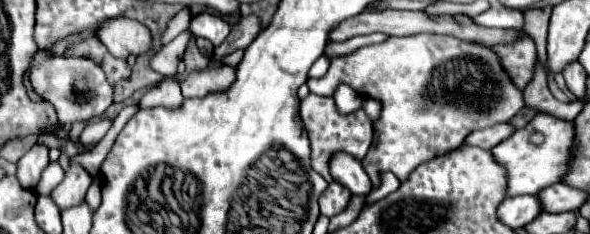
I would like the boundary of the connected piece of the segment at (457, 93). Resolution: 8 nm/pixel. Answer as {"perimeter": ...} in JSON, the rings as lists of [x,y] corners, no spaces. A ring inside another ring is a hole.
{"perimeter":[[[419,33],[411,37],[389,37],[385,43],[367,45],[349,57],[333,59],[325,77],[307,81],[311,93],[315,95],[335,93],[337,85],[341,83],[347,83],[357,93],[373,97],[381,103],[381,117],[373,125],[373,129],[379,133],[379,143],[377,147],[371,147],[363,159],[363,167],[371,177],[373,187],[379,185],[379,175],[385,171],[391,171],[399,181],[405,181],[415,167],[427,163],[431,157],[459,149],[471,131],[507,123],[525,105],[523,93],[511,83],[493,51],[475,43],[459,41],[451,35]]]}

